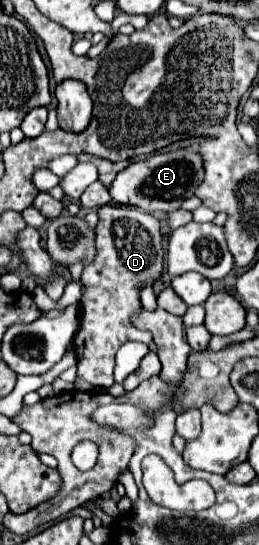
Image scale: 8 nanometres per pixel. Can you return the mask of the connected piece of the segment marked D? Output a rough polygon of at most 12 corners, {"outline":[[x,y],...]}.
{"outline":[[102,205],[82,273],[78,379],[114,383],[140,291],[162,275],[160,221]]}

